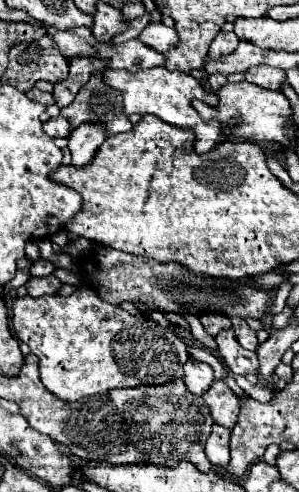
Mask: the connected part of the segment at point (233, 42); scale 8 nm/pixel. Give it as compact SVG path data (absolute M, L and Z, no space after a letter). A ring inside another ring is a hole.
M219 33L219 37L215 37L215 41L211 43L211 49L209 49L209 57L211 59L219 59L219 57L225 57L229 53L233 53L239 45L239 39L235 33Z

